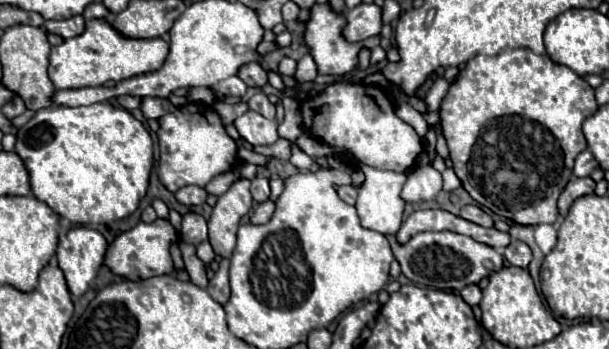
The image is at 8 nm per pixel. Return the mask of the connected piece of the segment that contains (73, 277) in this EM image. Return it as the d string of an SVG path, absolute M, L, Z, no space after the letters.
M88 226L72 228L66 238L68 250L56 252L58 266L66 276L70 294L82 296L90 288L104 262L106 240L100 232Z

